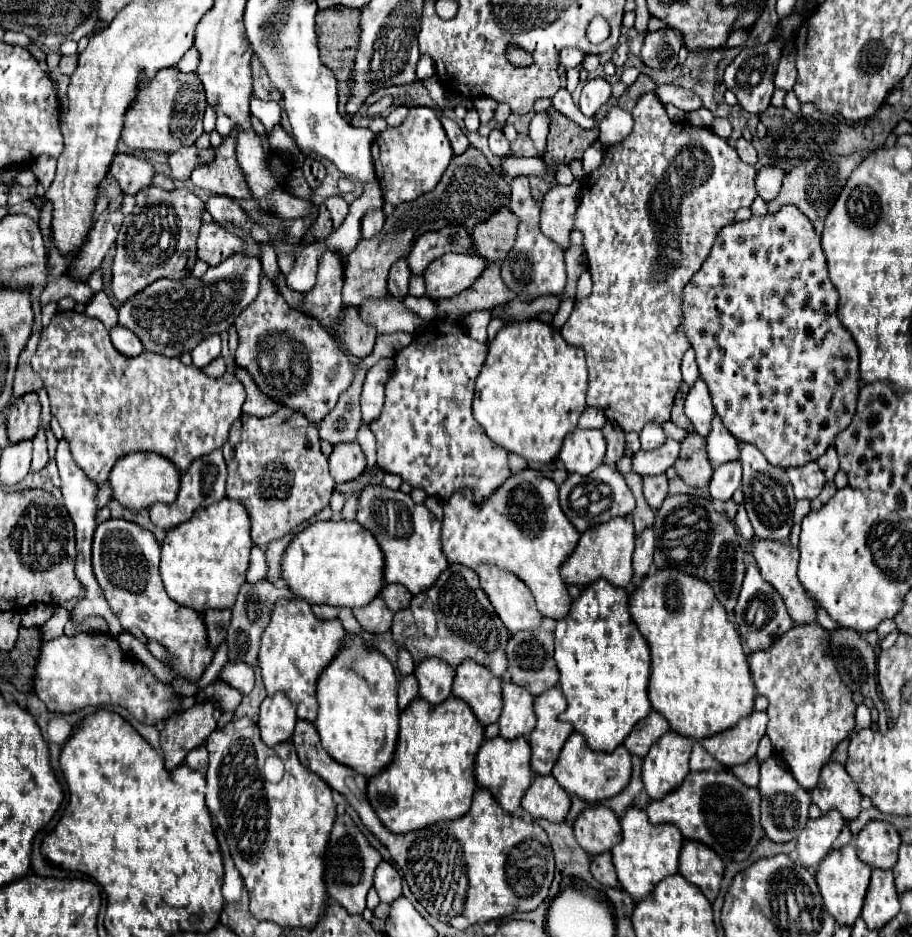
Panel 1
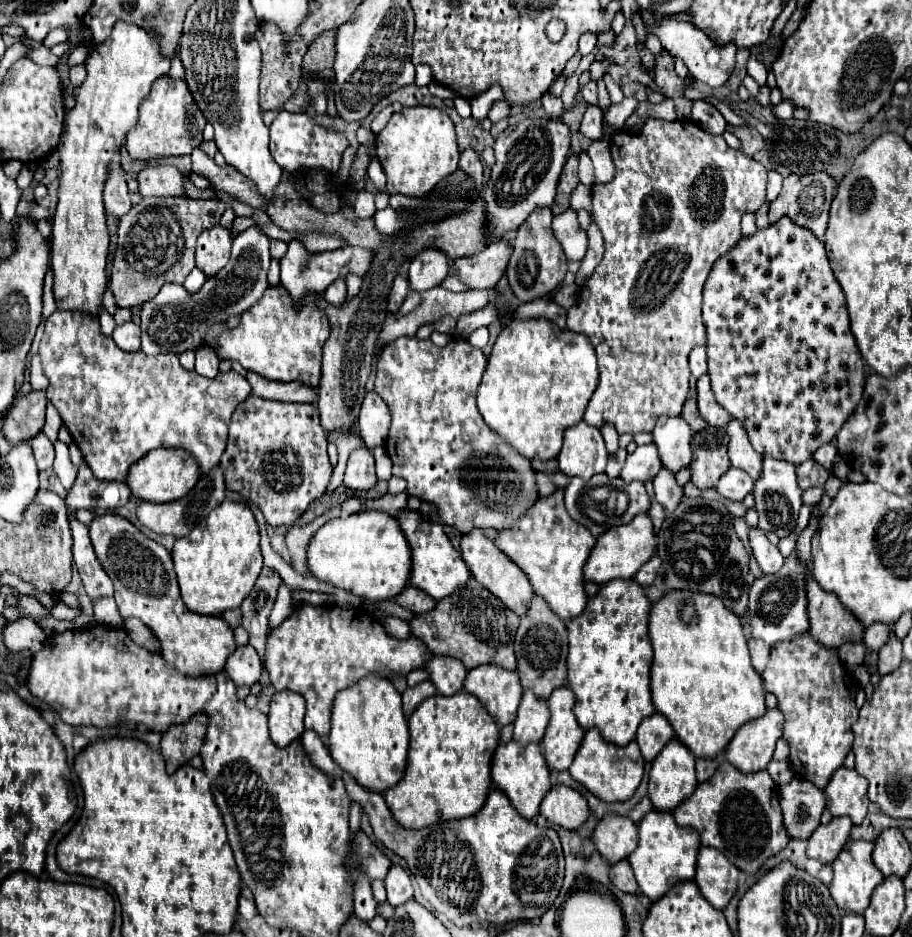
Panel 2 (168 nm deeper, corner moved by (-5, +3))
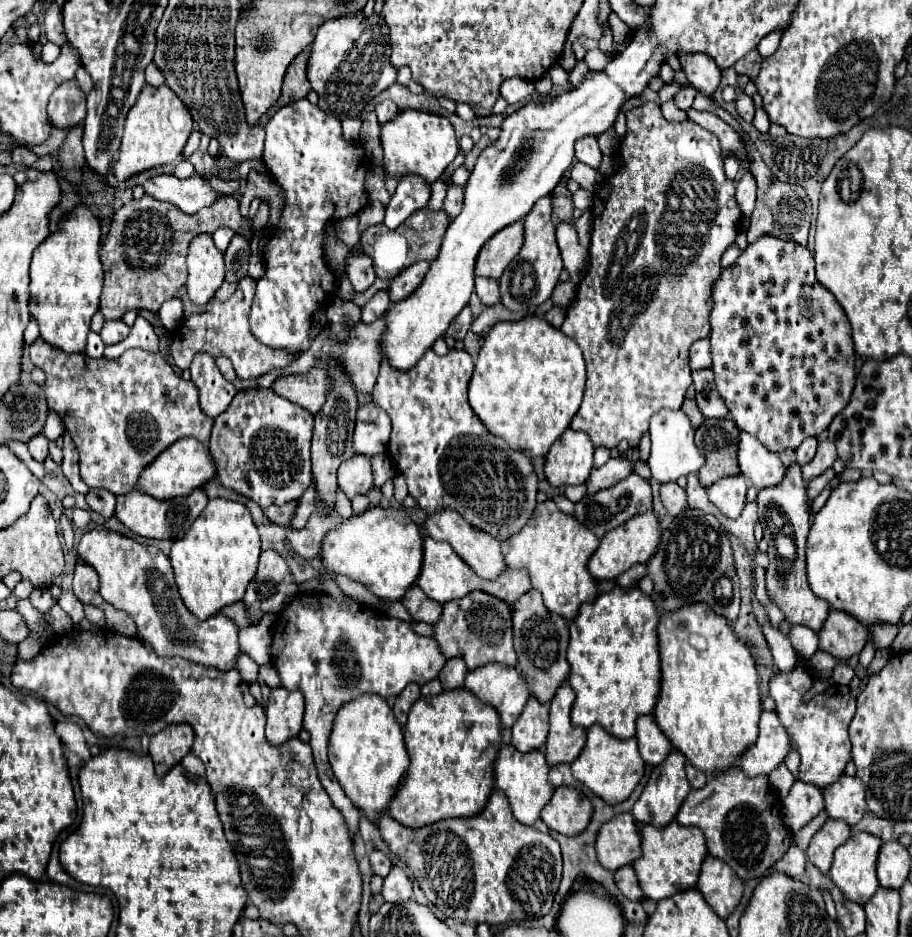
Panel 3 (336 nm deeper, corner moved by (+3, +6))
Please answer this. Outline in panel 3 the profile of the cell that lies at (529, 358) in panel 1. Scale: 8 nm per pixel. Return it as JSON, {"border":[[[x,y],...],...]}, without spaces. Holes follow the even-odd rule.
{"border":[[[524,317],[520,321],[502,321],[484,337],[474,375],[468,385],[468,403],[486,429],[502,437],[510,449],[518,449],[528,457],[544,457],[550,445],[570,427],[576,415],[586,383],[586,363],[576,339],[562,335],[546,319]]]}

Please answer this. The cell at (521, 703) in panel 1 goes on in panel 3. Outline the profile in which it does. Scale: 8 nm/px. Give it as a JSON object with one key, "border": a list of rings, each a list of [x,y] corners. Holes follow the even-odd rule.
{"border":[[[528,697],[524,711],[512,725],[512,745],[522,753],[540,749],[546,741],[546,733],[548,733],[548,705],[540,703],[536,697]]]}

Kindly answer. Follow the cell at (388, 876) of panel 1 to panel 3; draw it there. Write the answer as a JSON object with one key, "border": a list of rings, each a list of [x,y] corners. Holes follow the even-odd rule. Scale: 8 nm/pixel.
{"border":[[[394,865],[384,879],[382,897],[388,903],[402,903],[402,901],[408,901],[410,895],[412,895],[412,883],[410,883],[408,875],[404,873],[402,867]]]}

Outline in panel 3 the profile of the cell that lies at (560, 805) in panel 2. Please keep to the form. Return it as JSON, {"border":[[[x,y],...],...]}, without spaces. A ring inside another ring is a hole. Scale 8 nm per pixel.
{"border":[[[560,785],[554,789],[552,799],[542,809],[542,821],[556,833],[562,835],[578,835],[590,821],[592,805],[590,799],[574,787]]]}

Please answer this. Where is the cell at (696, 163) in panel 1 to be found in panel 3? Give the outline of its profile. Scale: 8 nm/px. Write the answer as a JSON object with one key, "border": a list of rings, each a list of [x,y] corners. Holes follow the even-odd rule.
{"border":[[[644,103],[636,109],[630,109],[626,113],[628,119],[628,131],[626,137],[620,141],[614,157],[618,161],[618,169],[614,173],[610,173],[604,183],[598,187],[594,201],[592,201],[592,215],[594,215],[594,231],[592,231],[592,243],[590,243],[590,265],[588,271],[584,275],[584,279],[578,283],[578,293],[576,299],[568,305],[566,311],[566,319],[562,323],[562,333],[574,337],[584,353],[584,361],[588,367],[588,381],[586,381],[586,391],[584,391],[584,401],[576,413],[576,417],[572,419],[572,429],[576,431],[584,431],[588,433],[588,437],[592,439],[592,443],[596,447],[604,445],[608,449],[616,447],[622,439],[626,439],[632,445],[638,445],[638,439],[642,433],[648,431],[650,419],[654,413],[658,413],[660,409],[670,409],[676,411],[682,407],[686,389],[692,383],[690,377],[690,367],[688,367],[688,349],[694,341],[708,337],[710,333],[710,323],[708,323],[708,315],[710,315],[710,289],[712,283],[716,281],[718,273],[720,273],[720,257],[726,251],[726,247],[730,243],[734,243],[736,235],[738,235],[738,223],[742,217],[742,211],[736,203],[736,181],[728,179],[724,173],[724,157],[722,157],[722,149],[718,139],[702,129],[700,125],[692,123],[692,121],[682,121],[682,123],[670,123],[662,117],[660,113],[660,105],[658,103]]]}

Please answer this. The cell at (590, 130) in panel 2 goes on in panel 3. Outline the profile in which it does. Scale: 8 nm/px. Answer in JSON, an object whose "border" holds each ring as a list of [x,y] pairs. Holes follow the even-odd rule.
{"border":[[[586,135],[586,137],[578,139],[578,143],[576,143],[576,159],[590,165],[590,167],[594,167],[594,169],[600,165],[602,153],[600,153],[600,147],[598,147],[594,135]]]}

